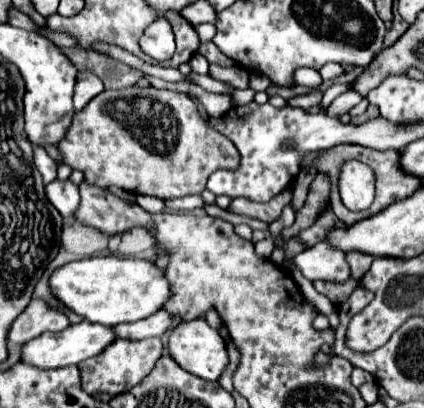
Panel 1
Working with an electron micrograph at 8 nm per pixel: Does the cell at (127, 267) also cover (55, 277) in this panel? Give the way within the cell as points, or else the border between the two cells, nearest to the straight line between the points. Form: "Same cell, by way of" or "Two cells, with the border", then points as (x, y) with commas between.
Same cell, by way of (103, 273)

